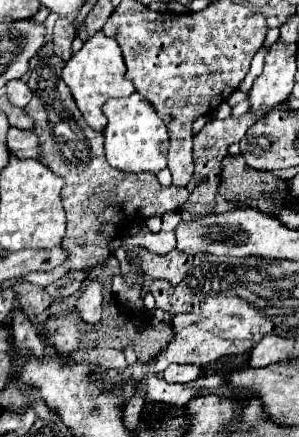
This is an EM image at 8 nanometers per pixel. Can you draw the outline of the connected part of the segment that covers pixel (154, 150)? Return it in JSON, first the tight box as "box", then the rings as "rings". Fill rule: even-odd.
{"box":[104,93,168,173],"rings":[[[132,93],[130,97],[118,97],[108,99],[104,103],[104,115],[108,117],[108,125],[104,129],[104,149],[108,163],[124,173],[158,173],[166,167],[166,155],[168,155],[168,131],[154,107],[144,101],[138,93]]]}

